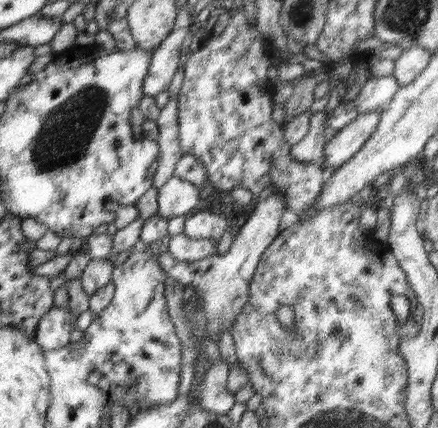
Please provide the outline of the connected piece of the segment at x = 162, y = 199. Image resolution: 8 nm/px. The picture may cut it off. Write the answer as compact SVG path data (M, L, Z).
M172 175L157 193L158 212L164 218L174 218L186 213L192 213L198 204L199 191L196 185Z

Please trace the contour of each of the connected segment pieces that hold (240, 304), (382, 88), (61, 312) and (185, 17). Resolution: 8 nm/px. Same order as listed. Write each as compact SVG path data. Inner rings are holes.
M281 192L263 201L259 201L247 221L235 236L230 249L224 255L210 255L199 261L178 262L166 250L157 258L160 268L168 277L176 279L185 285L192 286L202 301L202 310L206 316L208 336L218 343L218 337L223 330L230 330L233 322L239 320L241 310L249 300L249 284L256 272L260 257L269 244L279 235L281 218L286 210L285 196Z
M372 76L360 90L360 94L353 101L357 114L374 112L383 106L387 106L396 95L400 87L393 79L381 79Z
M53 306L40 320L35 341L46 350L56 350L70 343L72 334L70 309Z
M185 5L177 8L176 22L168 37L154 51L154 58L142 80L142 93L156 97L160 92L168 90L176 71L179 68L182 44L189 35L192 26L190 13L193 8Z

